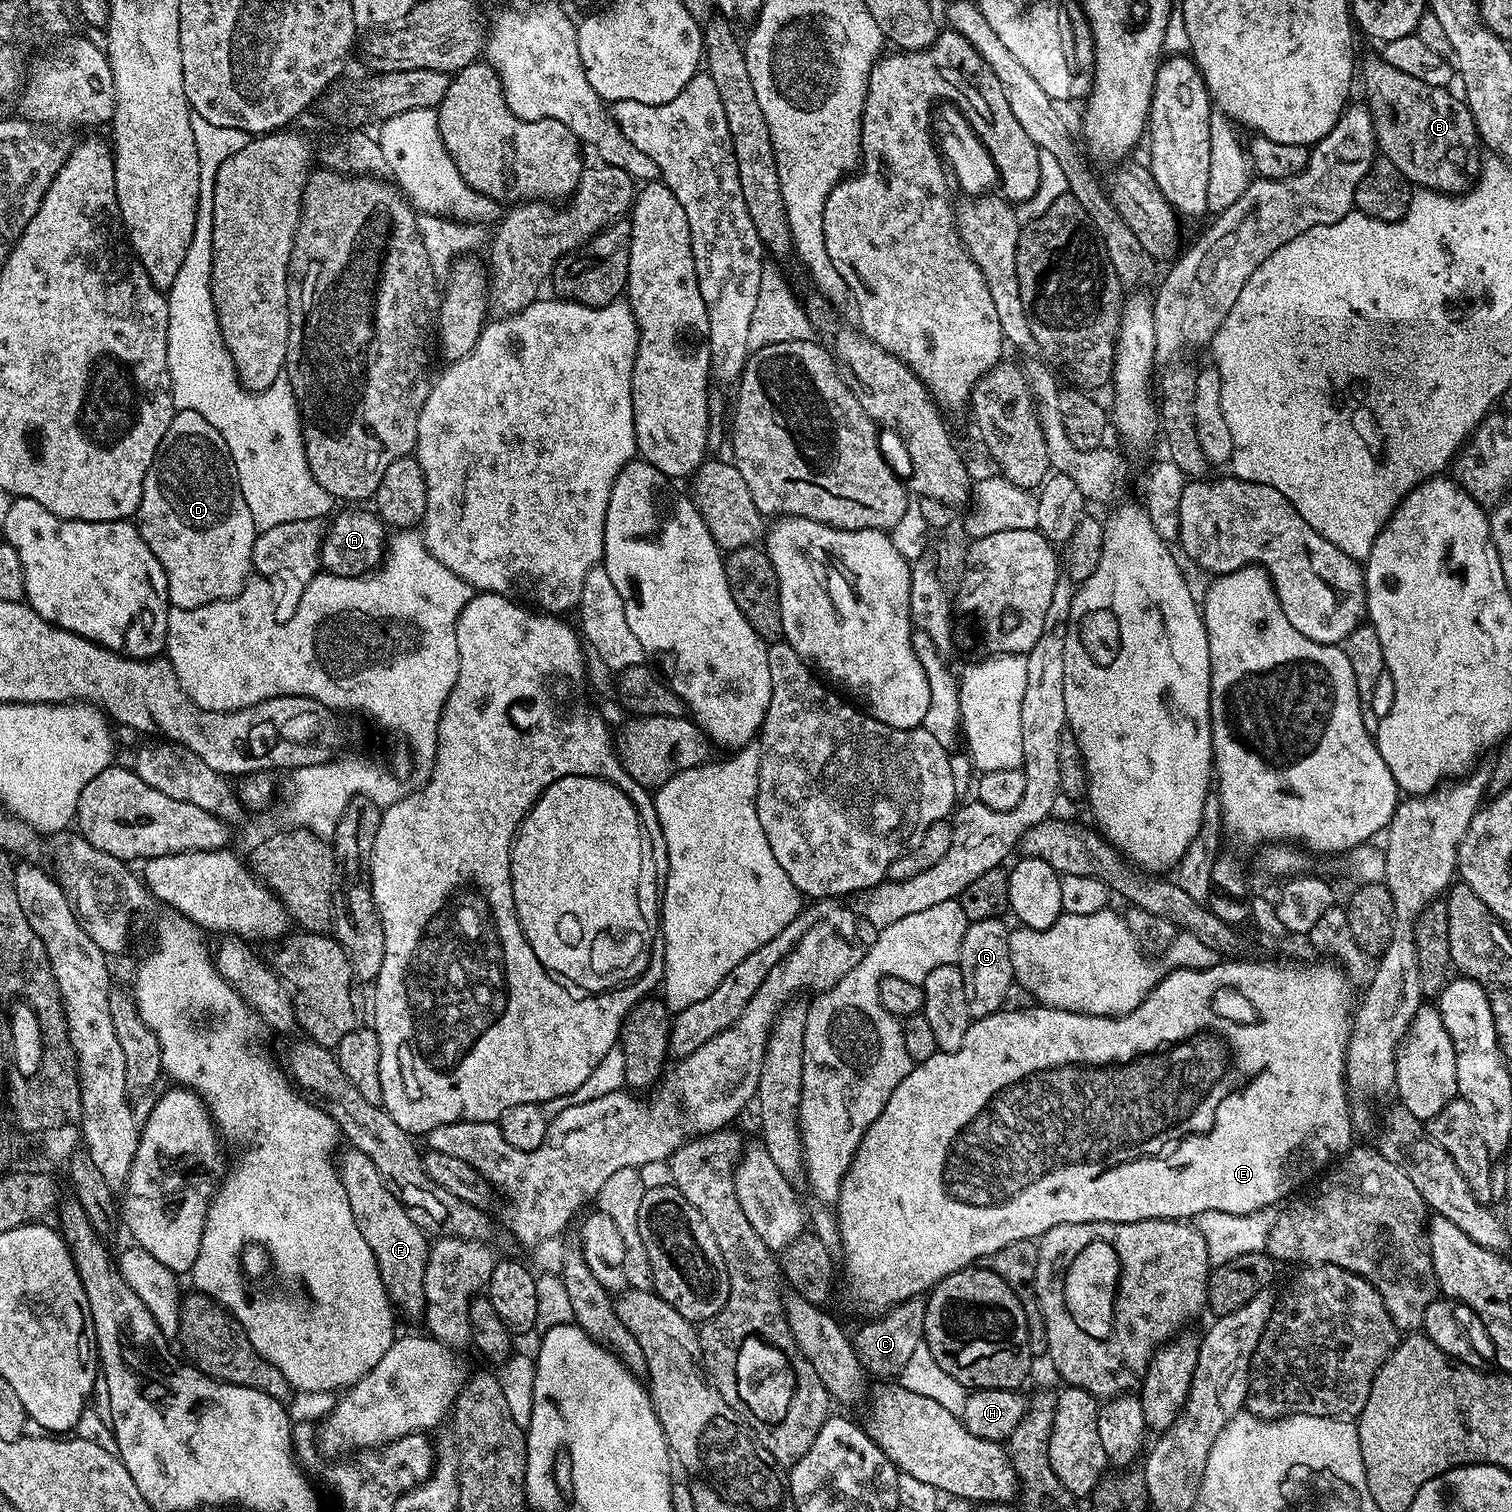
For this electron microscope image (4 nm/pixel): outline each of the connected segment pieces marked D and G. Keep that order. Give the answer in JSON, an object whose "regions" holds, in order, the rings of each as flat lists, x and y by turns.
{"regions":[[[194,410,177,411,170,422,170,430,166,430,166,438,162,438,144,479,138,527,140,536,146,546,150,546,154,558,158,558,166,574,171,607,197,608,219,600,229,600,244,592,248,572,253,571,252,551,258,533,250,506,246,506,246,498,240,489,230,450,222,434,218,434,218,430,214,430,202,414]],[[1000,918,971,921,962,940,958,963,966,982,966,998,973,1020,1001,1011,1008,991,1014,988,1014,944,1010,939,1010,928,1008,932,1004,922]]]}

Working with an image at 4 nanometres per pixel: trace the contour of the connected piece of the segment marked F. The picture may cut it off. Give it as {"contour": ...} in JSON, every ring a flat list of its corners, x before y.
{"contour":[[348,1146,338,1156,340,1181,350,1202,350,1214,366,1238,376,1259,376,1269,381,1276,382,1286,388,1292,388,1299,408,1316,423,1317,424,1314,424,1267,428,1261,430,1240,410,1218,408,1209,390,1194,378,1166,362,1154,362,1150]]}

